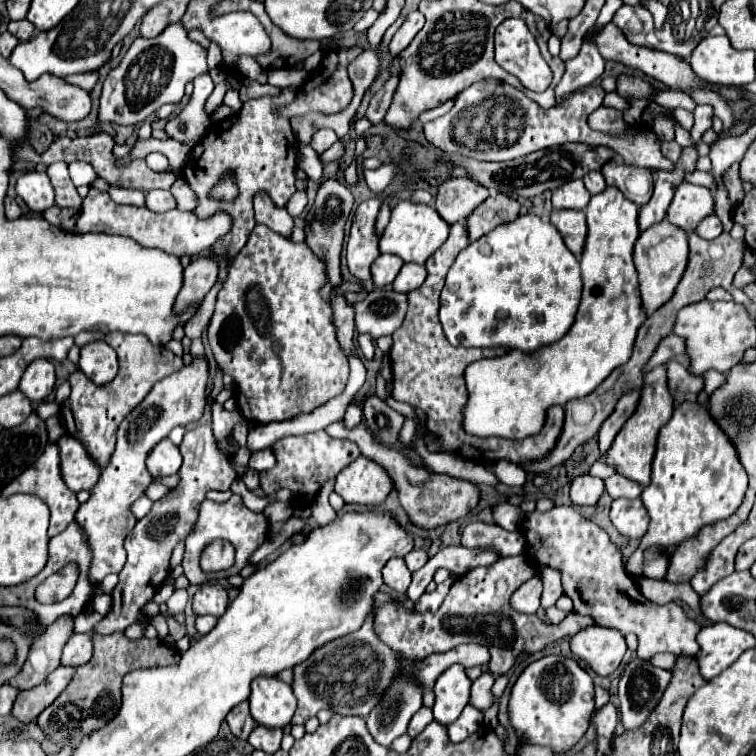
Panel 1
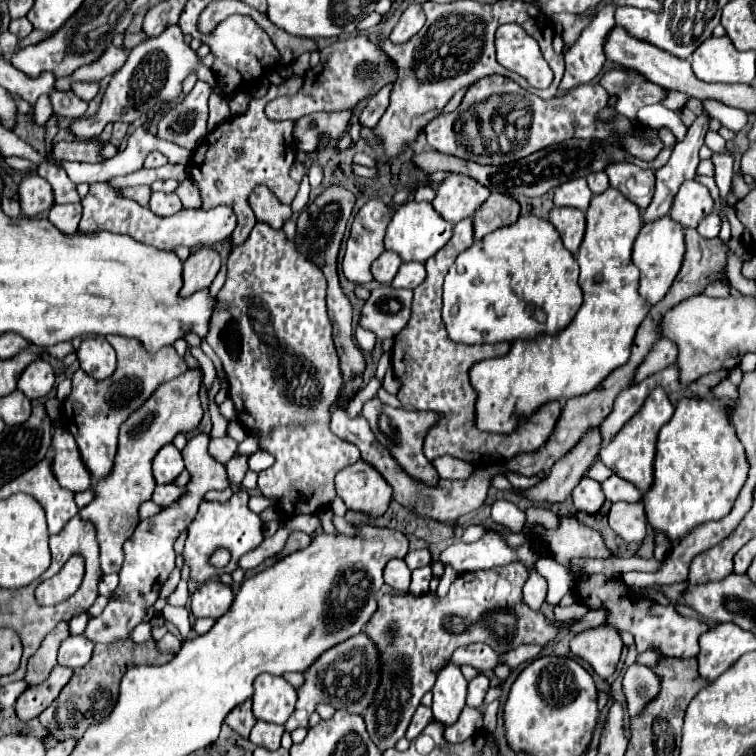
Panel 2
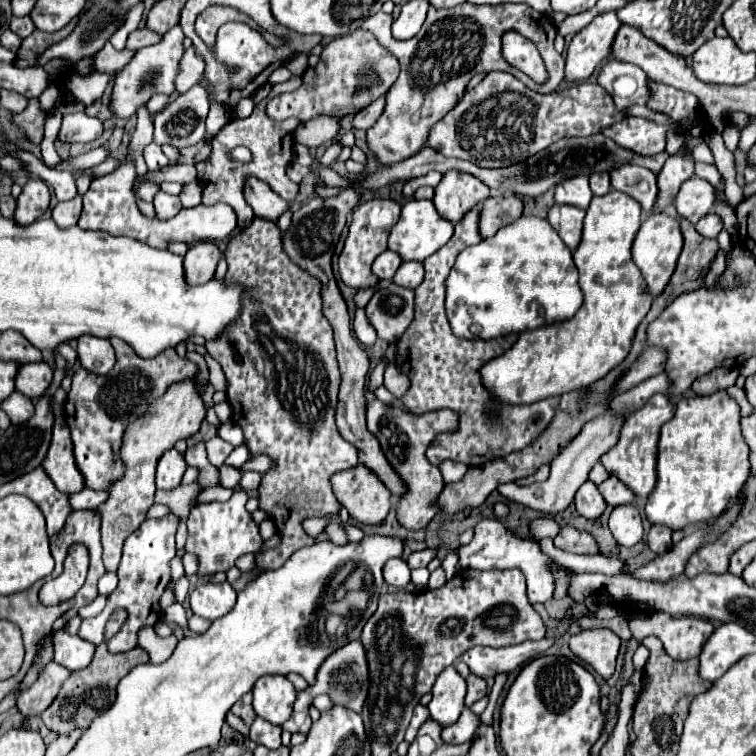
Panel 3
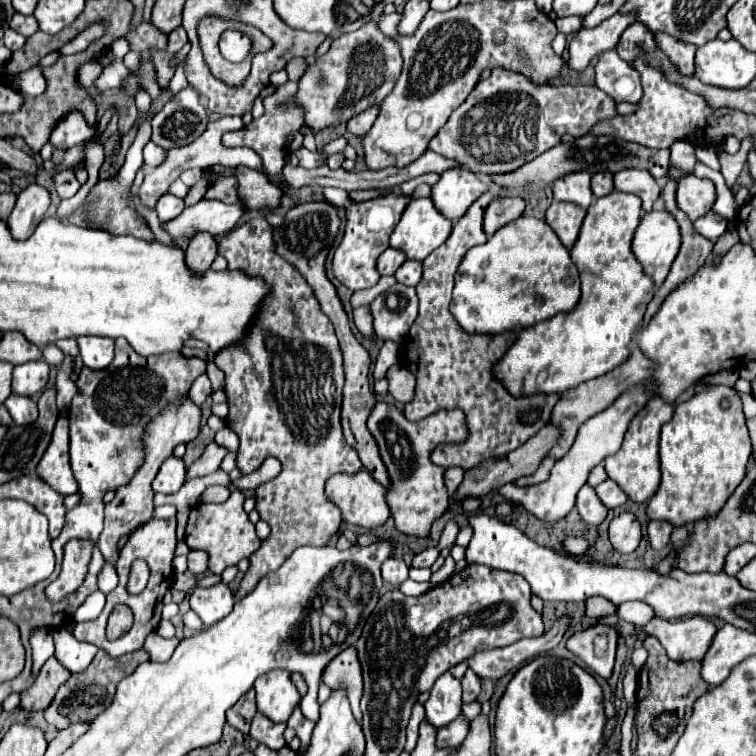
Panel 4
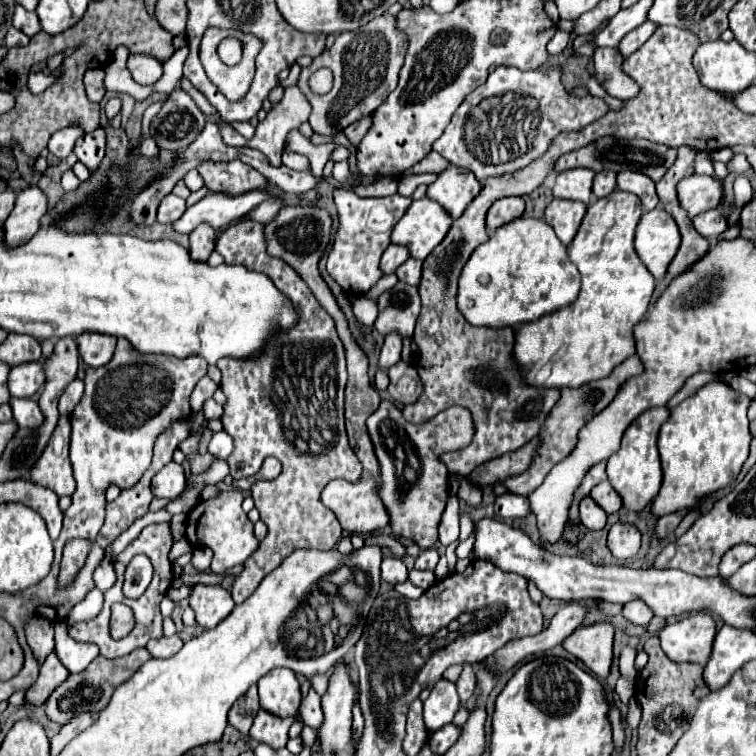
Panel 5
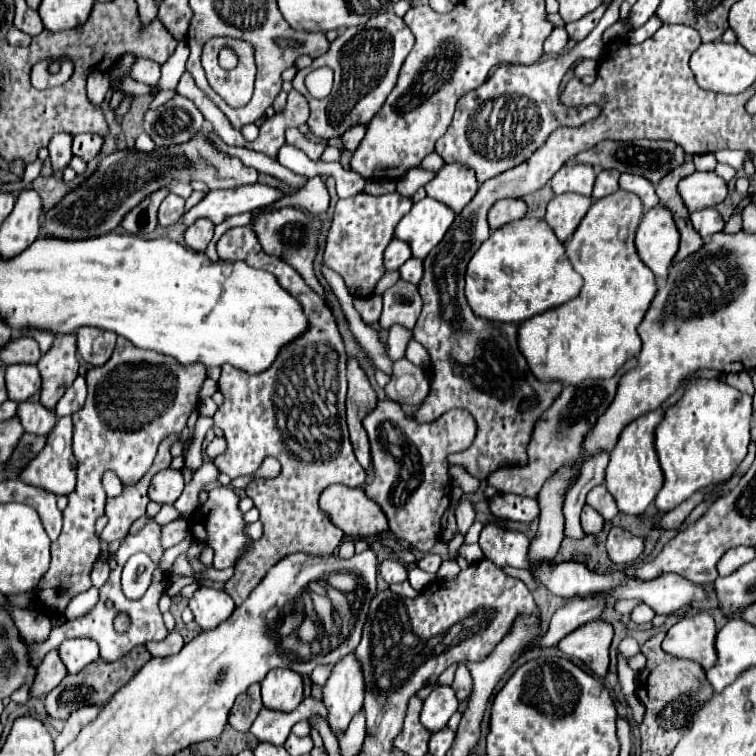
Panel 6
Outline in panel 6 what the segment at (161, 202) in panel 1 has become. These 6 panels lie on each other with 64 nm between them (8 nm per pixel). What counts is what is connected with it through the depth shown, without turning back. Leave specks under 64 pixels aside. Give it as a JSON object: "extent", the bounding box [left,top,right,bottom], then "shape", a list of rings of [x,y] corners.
{"extent":[158,194,184,226],"shape":[[[168,194],[164,198],[164,202],[160,204],[160,210],[158,210],[158,224],[160,226],[170,226],[174,222],[178,222],[184,214],[184,198],[176,196],[176,194]]]}

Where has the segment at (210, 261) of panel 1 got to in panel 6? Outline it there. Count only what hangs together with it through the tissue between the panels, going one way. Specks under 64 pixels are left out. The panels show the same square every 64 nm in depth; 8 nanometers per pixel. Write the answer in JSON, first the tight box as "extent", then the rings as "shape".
{"extent":[184,218,214,252],"shape":[[[198,218],[194,224],[190,224],[184,232],[184,242],[196,252],[204,252],[208,242],[214,236],[214,224],[206,218]]]}

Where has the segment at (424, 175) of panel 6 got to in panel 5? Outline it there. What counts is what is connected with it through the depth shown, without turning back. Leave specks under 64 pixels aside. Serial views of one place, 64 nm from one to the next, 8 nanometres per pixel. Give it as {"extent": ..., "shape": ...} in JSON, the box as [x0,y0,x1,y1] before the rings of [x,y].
{"extent":[398,174,436,196],"shape":[[[410,174],[398,180],[398,194],[402,196],[412,196],[412,192],[420,184],[432,184],[436,180],[436,174]]]}

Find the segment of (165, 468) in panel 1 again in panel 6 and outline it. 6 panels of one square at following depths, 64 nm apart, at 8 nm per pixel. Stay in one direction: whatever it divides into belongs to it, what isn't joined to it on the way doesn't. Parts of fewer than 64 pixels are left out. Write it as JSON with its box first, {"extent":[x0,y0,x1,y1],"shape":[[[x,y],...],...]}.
{"extent":[148,468,184,504],"shape":[[[166,468],[152,478],[148,496],[156,504],[174,504],[184,490],[184,478],[180,470]]]}

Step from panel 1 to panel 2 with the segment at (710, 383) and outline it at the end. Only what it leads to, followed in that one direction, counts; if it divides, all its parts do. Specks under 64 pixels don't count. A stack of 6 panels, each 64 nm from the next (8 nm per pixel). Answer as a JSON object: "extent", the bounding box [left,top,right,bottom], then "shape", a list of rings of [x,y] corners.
{"extent":[710,380,738,400],"shape":[[[722,380],[720,384],[718,384],[718,388],[714,388],[712,390],[712,394],[710,394],[710,398],[728,398],[728,400],[736,400],[738,398],[738,390],[736,390],[736,384],[732,384],[730,380]]]}

